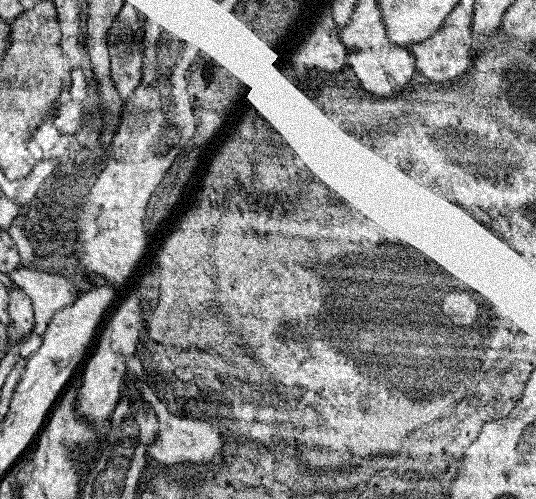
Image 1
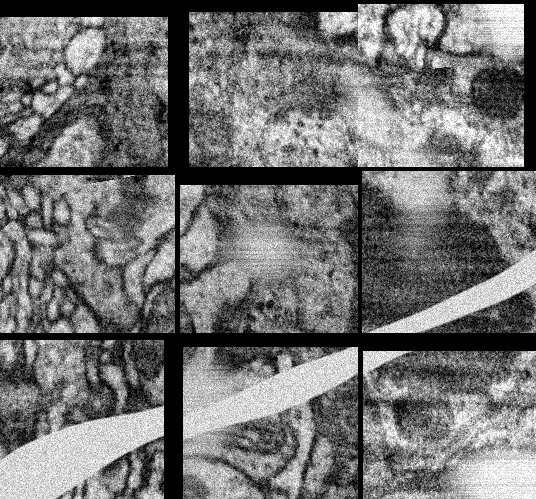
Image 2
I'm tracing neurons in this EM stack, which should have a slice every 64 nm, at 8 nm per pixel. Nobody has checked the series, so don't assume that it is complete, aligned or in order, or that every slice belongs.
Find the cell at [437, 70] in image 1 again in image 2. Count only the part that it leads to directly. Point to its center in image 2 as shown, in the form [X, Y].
[414, 27]

